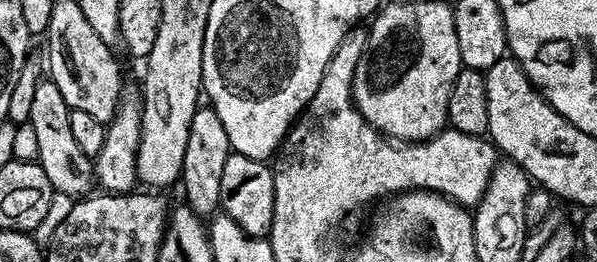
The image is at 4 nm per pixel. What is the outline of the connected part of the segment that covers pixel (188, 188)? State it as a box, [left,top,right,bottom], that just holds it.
[179,105,231,216]

